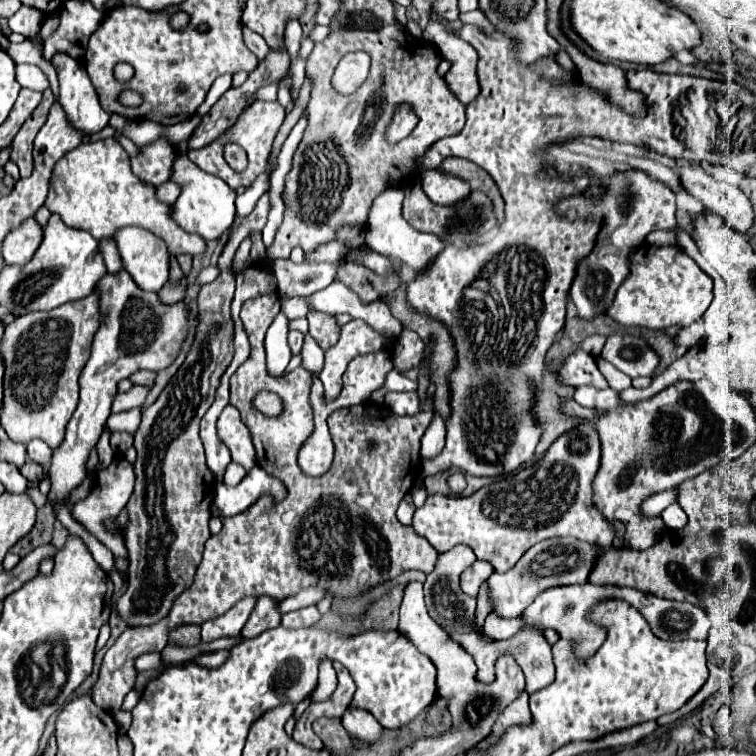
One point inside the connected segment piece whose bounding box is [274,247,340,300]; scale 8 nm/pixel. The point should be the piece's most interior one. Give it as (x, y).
(293, 279)

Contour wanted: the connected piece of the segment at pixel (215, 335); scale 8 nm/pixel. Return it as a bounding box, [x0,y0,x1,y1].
[116,194,270,626]

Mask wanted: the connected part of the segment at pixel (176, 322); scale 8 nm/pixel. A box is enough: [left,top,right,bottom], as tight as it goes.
[48,270,190,504]

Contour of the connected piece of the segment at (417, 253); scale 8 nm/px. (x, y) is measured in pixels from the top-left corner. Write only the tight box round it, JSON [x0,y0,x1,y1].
[366,186,444,270]

